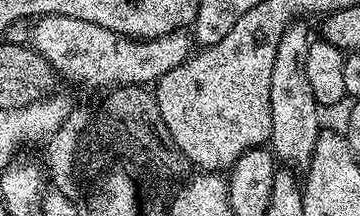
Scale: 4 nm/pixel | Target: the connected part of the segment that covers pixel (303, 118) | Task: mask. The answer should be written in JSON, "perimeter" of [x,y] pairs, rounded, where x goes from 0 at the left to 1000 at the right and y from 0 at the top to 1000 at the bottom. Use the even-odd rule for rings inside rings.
{"perimeter":[[[825,93],[797,116],[778,176],[775,227],[767,231],[764,292],[756,306],[753,412],[747,417],[747,491],[756,495],[756,602],[750,676],[775,745],[794,745],[808,773],[850,773],[875,694],[878,639],[894,606],[889,579],[889,491],[875,472],[867,398],[858,394],[856,343],[847,338],[856,213],[864,162],[842,97]]]}

